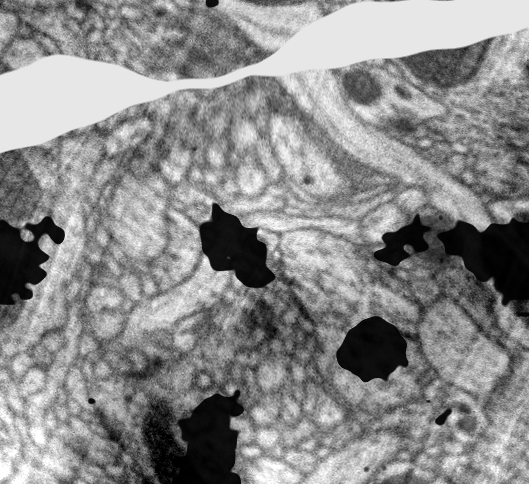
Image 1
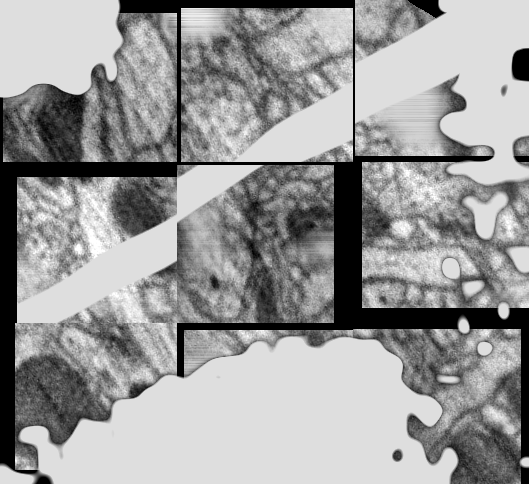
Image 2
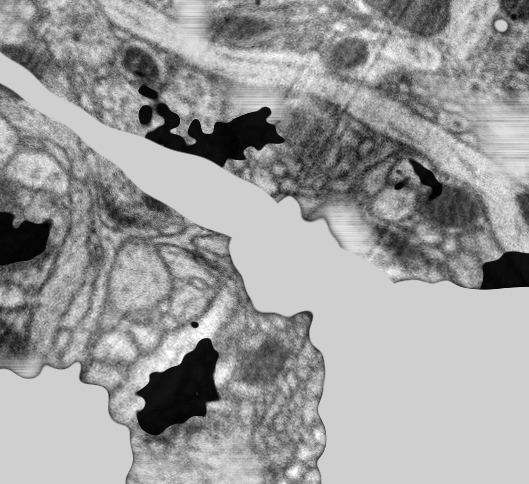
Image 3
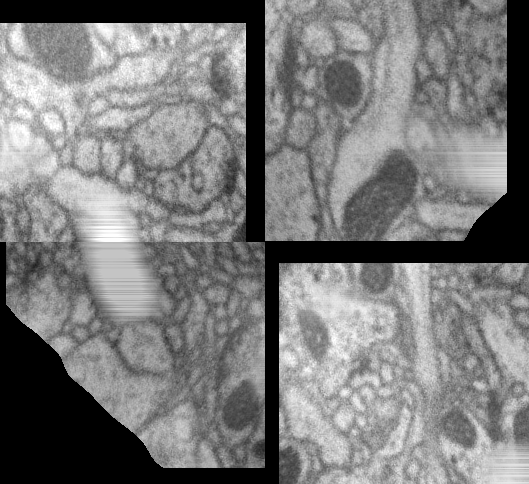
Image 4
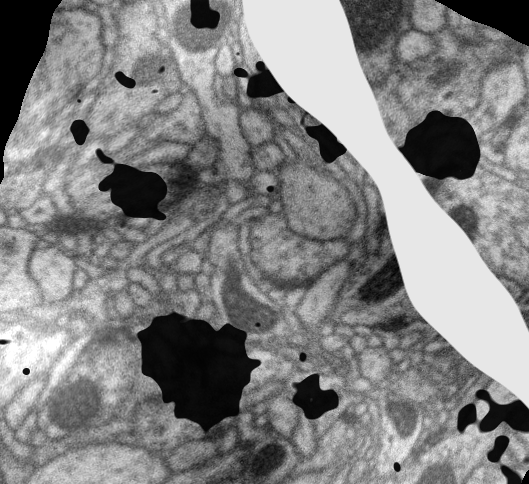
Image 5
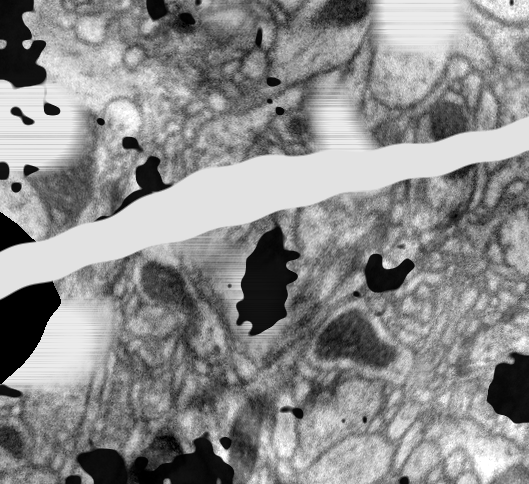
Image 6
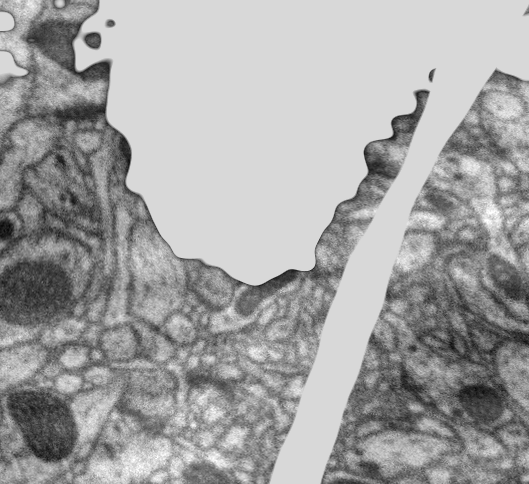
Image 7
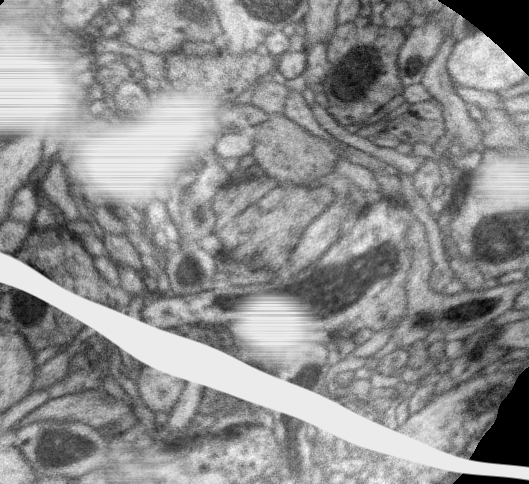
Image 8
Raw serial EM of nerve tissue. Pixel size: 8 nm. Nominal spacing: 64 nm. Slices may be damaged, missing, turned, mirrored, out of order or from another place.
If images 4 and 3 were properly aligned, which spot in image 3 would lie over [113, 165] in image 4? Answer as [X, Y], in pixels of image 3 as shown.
[128, 353]

